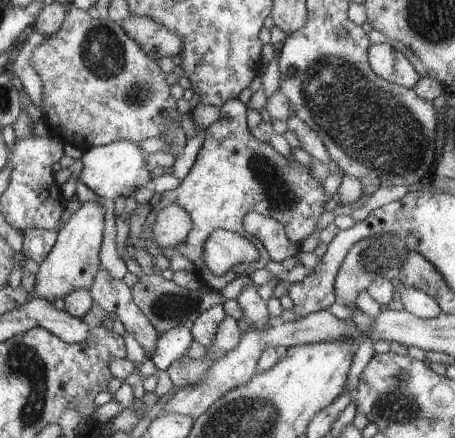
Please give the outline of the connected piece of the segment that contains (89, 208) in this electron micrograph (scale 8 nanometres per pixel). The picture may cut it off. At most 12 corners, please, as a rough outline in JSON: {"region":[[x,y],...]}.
{"region":[[87,201],[39,263],[31,299],[90,292],[105,207]]}

